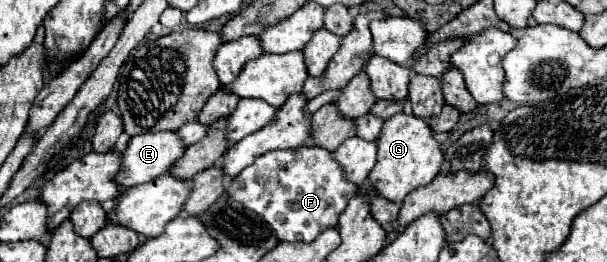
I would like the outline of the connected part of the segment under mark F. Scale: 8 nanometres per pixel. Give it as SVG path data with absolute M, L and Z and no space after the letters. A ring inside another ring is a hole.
M319 146L267 152L237 174L227 188L227 196L259 214L281 242L313 242L323 230L337 226L339 214L355 194L357 186L343 178L331 152Z

